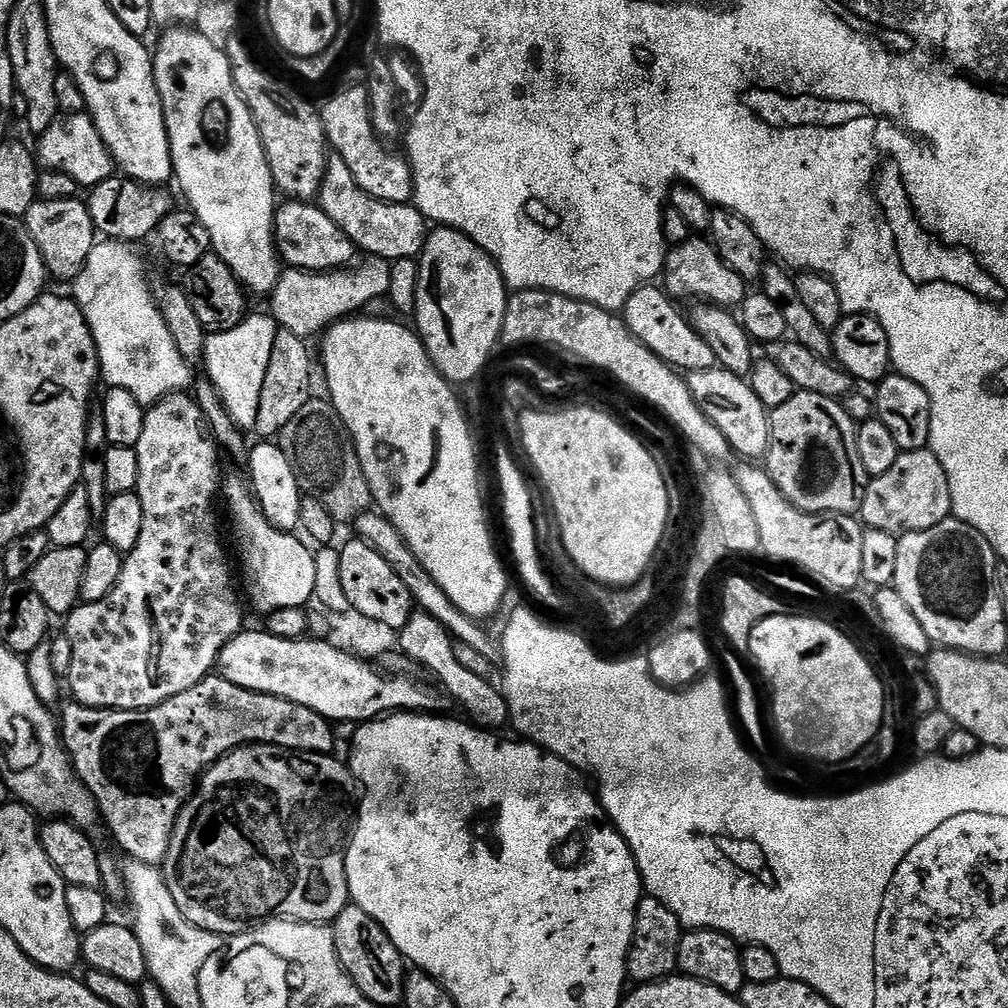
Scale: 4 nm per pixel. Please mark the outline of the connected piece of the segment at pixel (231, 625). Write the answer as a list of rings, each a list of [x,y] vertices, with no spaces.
[[[187,391],[170,392],[144,413],[142,438],[138,438],[135,446],[138,454],[138,486],[136,497],[142,502],[142,535],[138,538],[138,546],[124,556],[122,574],[118,578],[118,586],[106,598],[89,604],[81,603],[72,609],[66,617],[66,634],[70,638],[70,651],[74,658],[70,658],[70,670],[66,677],[66,684],[72,687],[71,699],[78,704],[85,704],[88,708],[103,708],[105,710],[135,710],[137,708],[153,708],[170,698],[174,694],[182,694],[182,690],[190,690],[190,686],[198,686],[206,677],[213,675],[218,654],[222,654],[222,646],[230,642],[245,627],[244,612],[240,609],[240,596],[236,593],[236,584],[232,581],[232,568],[228,565],[228,556],[224,553],[224,544],[220,541],[220,528],[216,525],[216,508],[212,503],[222,488],[220,476],[221,449],[212,439],[202,410],[195,399]]]

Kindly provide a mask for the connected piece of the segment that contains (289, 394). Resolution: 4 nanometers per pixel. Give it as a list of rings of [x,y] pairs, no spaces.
[[[286,329],[277,331],[269,369],[266,370],[265,385],[262,386],[262,397],[259,398],[258,420],[253,428],[255,435],[260,436],[259,439],[270,440],[277,437],[286,423],[312,398],[312,360],[306,345],[305,339]]]

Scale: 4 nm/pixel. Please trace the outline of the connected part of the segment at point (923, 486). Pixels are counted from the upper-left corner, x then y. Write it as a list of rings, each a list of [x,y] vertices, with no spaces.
[[[928,448],[901,452],[886,474],[869,479],[858,516],[867,527],[893,534],[930,530],[930,526],[938,526],[938,522],[949,519],[952,516],[950,482],[946,482],[942,462],[938,462]]]

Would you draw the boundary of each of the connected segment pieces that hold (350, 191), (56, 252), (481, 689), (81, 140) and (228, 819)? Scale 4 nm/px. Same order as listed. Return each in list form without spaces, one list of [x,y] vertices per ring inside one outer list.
[[[332,154],[328,157],[328,165],[324,171],[324,181],[320,187],[318,207],[356,244],[361,253],[369,252],[368,256],[387,260],[410,258],[416,260],[430,231],[429,221],[416,209],[415,203],[387,204],[384,200],[375,200],[366,194],[354,182],[354,174],[350,174],[350,166],[342,162],[342,158]]]
[[[36,199],[28,213],[22,217],[24,224],[30,230],[30,238],[38,246],[44,259],[44,267],[48,269],[49,277],[54,281],[71,282],[80,273],[80,268],[86,262],[90,250],[98,242],[98,233],[90,218],[90,210],[83,199],[75,200],[42,200]]]
[[[419,610],[413,611],[410,622],[406,622],[406,626],[399,629],[398,636],[400,636],[399,651],[410,657],[413,665],[420,667],[421,664],[430,675],[436,676],[435,683],[451,699],[453,696],[468,711],[467,719],[476,727],[485,730],[500,730],[496,728],[509,723],[508,701],[505,693],[497,685],[496,689],[491,684],[493,682],[491,679],[478,674],[470,674],[470,670],[466,670],[466,666],[459,664],[458,658],[454,655],[452,637],[441,624],[434,622],[434,618],[430,618],[430,614]]]
[[[87,111],[79,112],[73,116],[61,115],[45,132],[39,133],[37,140],[40,141],[34,144],[34,155],[39,167],[49,172],[64,172],[70,178],[74,178],[74,182],[78,182],[81,189],[90,190],[94,186],[98,186],[98,182],[106,182],[114,174],[110,150],[102,142],[102,134],[98,134],[98,126],[94,126]]]
[[[249,744],[243,748],[236,748],[233,752],[229,752],[227,756],[223,756],[221,760],[216,761],[207,772],[204,773],[202,779],[199,781],[198,787],[189,795],[188,799],[184,801],[180,817],[176,819],[176,828],[172,832],[172,841],[170,842],[170,850],[168,856],[164,859],[162,865],[162,875],[170,894],[174,898],[174,902],[178,906],[178,910],[182,910],[182,914],[186,917],[195,928],[201,928],[207,932],[216,932],[219,936],[237,936],[239,932],[247,932],[253,926],[259,925],[261,922],[269,920],[297,920],[299,924],[323,924],[325,926],[331,925],[332,921],[338,918],[338,914],[342,914],[344,908],[349,907],[350,897],[348,894],[348,879],[346,878],[346,858],[344,857],[346,851],[346,833],[350,828],[350,812],[348,816],[348,791],[354,788],[354,777],[350,771],[349,765],[344,764],[340,760],[335,760],[335,755],[325,754],[322,752],[297,752],[293,754],[291,751],[282,748],[273,748],[271,744]]]

